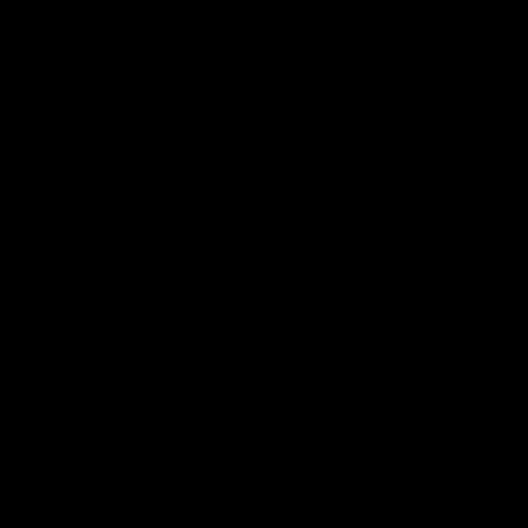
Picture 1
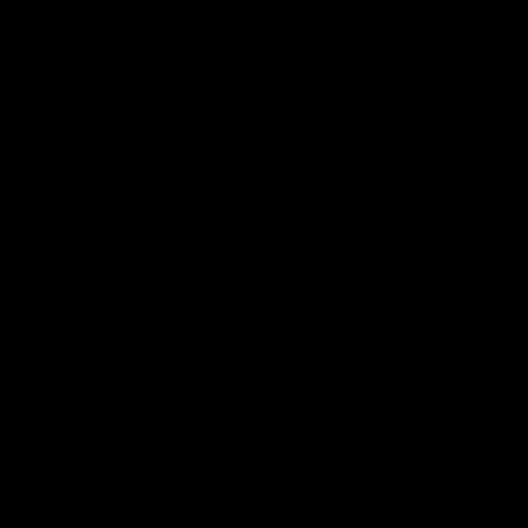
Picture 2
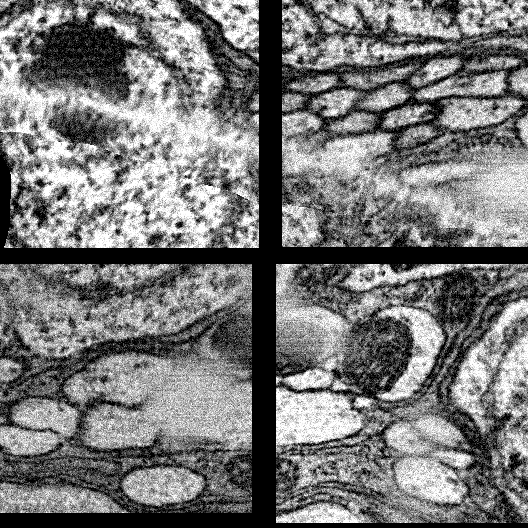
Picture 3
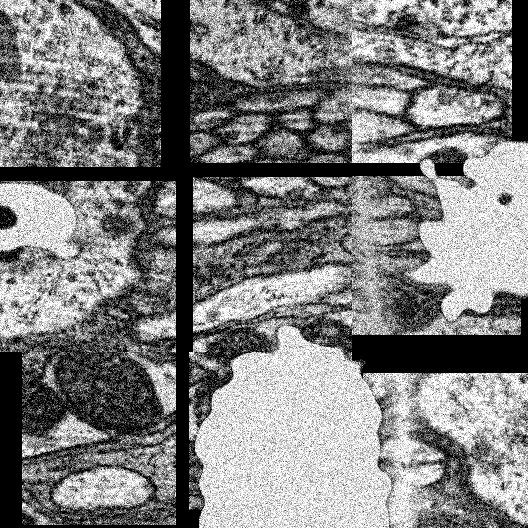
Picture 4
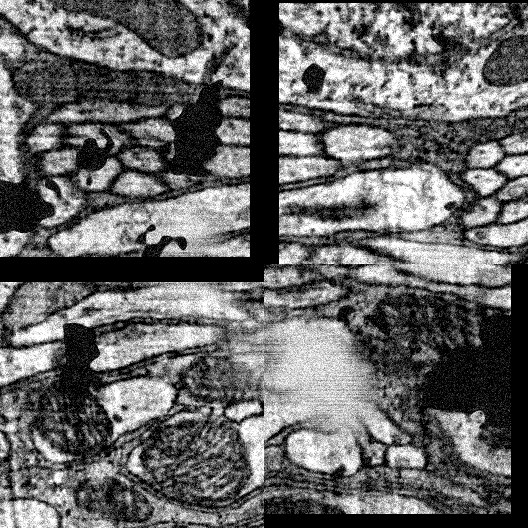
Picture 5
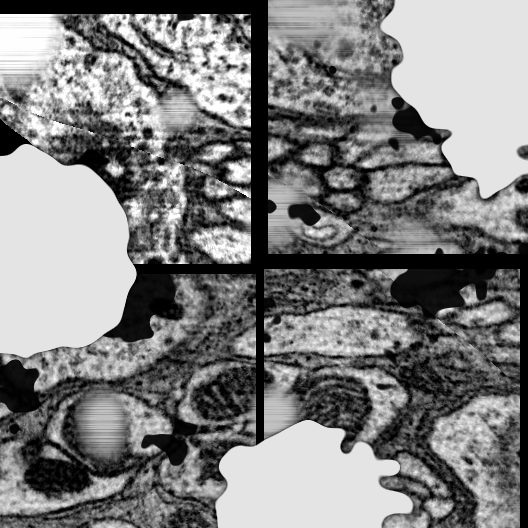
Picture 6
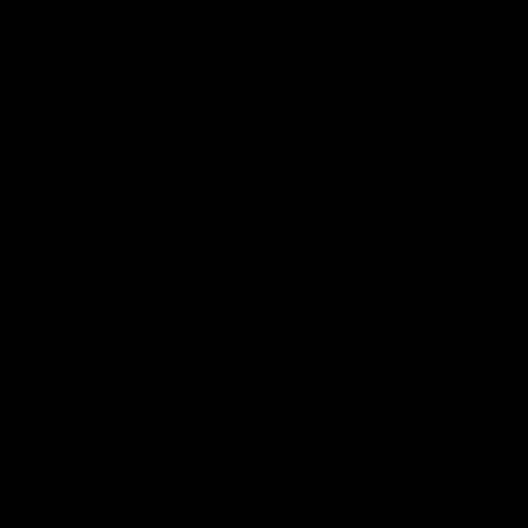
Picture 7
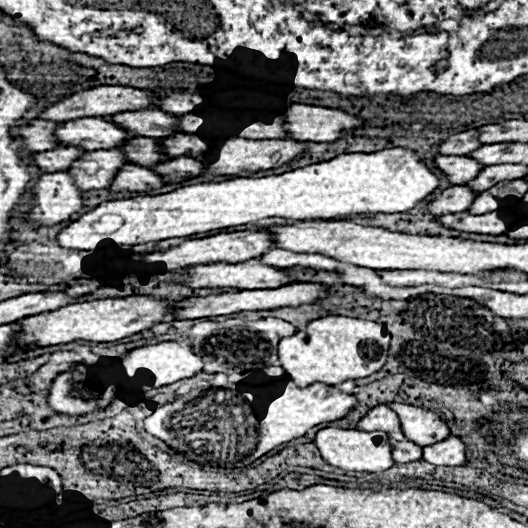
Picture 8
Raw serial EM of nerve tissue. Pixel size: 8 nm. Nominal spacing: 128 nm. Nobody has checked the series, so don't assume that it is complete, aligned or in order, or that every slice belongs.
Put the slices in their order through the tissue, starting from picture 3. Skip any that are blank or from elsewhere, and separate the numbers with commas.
3, 6, 4, 5, 8

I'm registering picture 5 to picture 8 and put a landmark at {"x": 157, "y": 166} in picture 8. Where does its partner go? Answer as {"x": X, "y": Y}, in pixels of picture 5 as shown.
{"x": 135, "y": 174}

